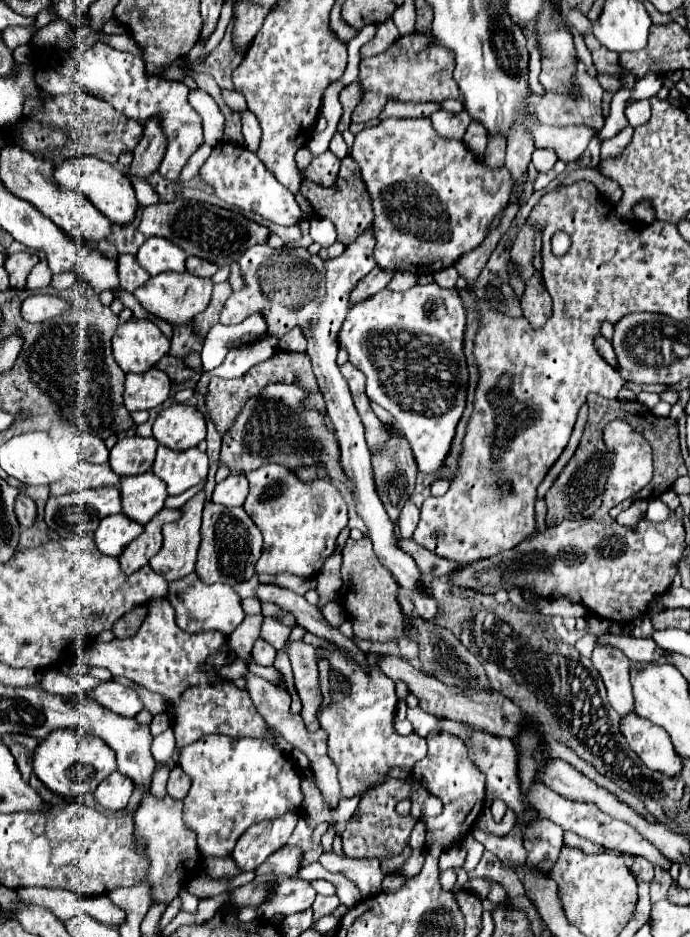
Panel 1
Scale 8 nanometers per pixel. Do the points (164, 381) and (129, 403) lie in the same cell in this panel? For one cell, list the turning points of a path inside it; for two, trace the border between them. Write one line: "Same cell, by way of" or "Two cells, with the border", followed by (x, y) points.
Same cell, by way of (145, 390)

